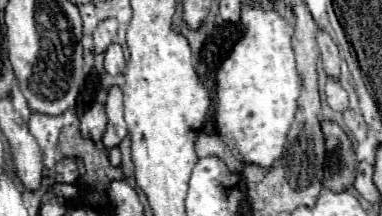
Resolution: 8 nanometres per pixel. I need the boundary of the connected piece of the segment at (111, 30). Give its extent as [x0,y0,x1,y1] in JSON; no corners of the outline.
[94,18,118,54]

